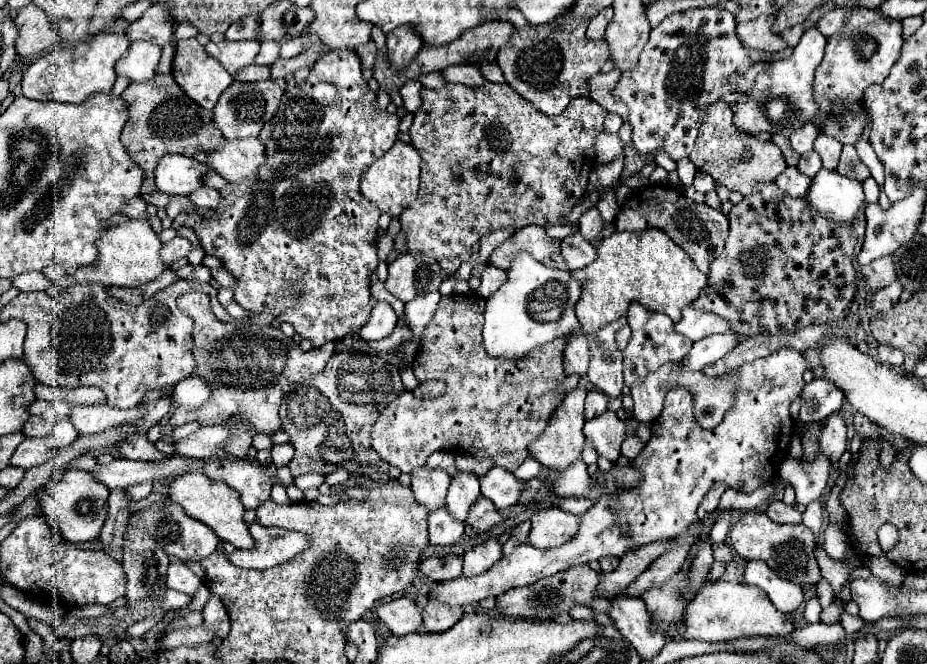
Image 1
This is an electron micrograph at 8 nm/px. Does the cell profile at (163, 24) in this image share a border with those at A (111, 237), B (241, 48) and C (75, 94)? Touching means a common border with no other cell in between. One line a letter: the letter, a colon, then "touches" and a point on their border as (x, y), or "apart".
A: apart
B: apart
C: touches (128, 38)

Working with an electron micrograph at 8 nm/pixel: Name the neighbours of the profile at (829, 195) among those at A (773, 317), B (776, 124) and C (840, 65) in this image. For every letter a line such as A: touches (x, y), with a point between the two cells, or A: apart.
A: touches (823, 215)
B: apart
C: apart

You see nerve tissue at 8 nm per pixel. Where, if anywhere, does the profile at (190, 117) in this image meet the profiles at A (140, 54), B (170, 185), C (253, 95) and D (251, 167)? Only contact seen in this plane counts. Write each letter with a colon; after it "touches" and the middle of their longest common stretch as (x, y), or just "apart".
A: touches (143, 82)
B: touches (160, 160)
C: touches (217, 127)
D: touches (217, 147)

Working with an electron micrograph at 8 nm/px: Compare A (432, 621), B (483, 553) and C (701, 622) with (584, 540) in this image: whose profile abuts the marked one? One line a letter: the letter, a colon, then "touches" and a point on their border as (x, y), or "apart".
A: touches (446, 603)
B: touches (483, 571)
C: apart

